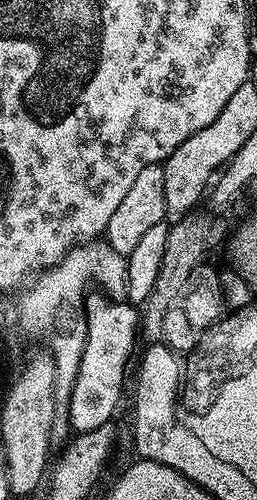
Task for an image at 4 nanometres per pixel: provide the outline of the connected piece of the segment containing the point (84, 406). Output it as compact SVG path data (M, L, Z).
M94 290L89 293L85 297L84 300L84 311L86 313L86 341L84 342L84 350L82 351L82 357L80 358L80 368L78 373L76 374L76 378L74 379L74 385L72 386L72 390L70 391L70 399L68 401L68 407L70 407L70 416L68 415L68 424L71 429L75 433L83 433L92 430L96 430L98 426L104 425L104 423L108 423L115 419L114 411L118 408L118 402L122 398L122 383L126 380L126 363L130 360L130 351L134 348L134 332L136 336L136 320L134 320L130 316L122 316L122 308L121 303L115 302L111 297L103 294L101 291Z

